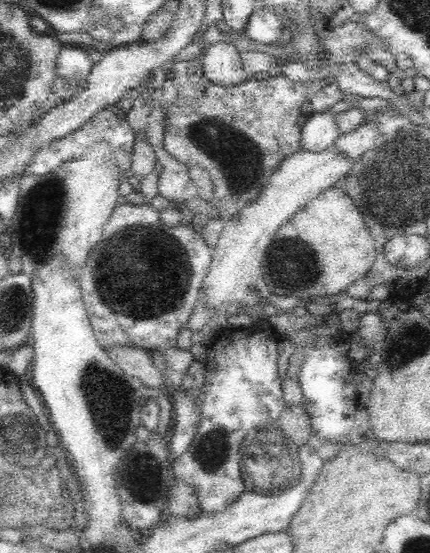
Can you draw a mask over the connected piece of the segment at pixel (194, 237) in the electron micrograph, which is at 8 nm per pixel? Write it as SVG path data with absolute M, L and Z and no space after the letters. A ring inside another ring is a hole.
M118 204L105 222L100 242L88 253L79 270L82 300L98 345L106 352L114 346L133 346L152 352L177 346L178 336L203 298L201 284L211 265L212 249L192 224L169 226L151 204Z

